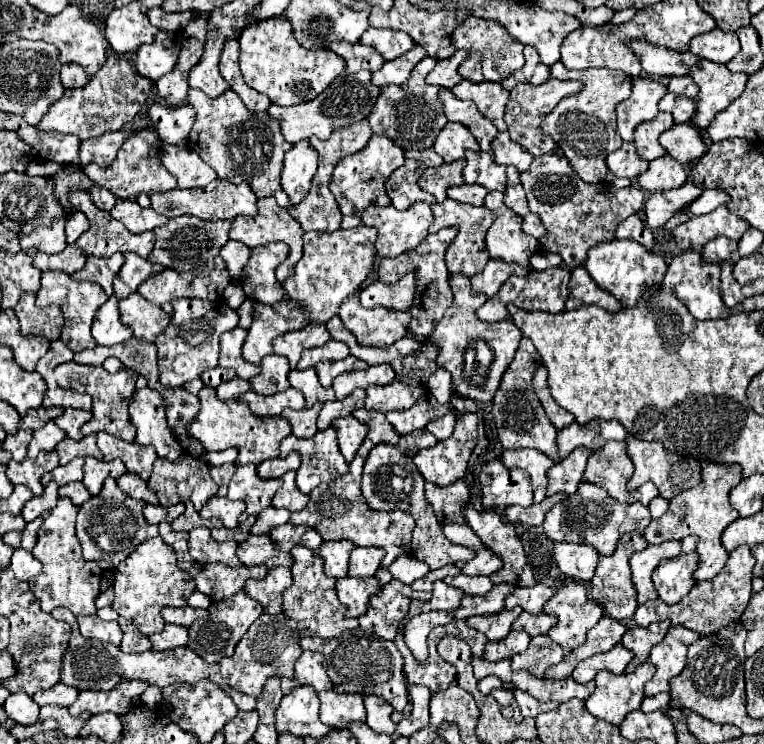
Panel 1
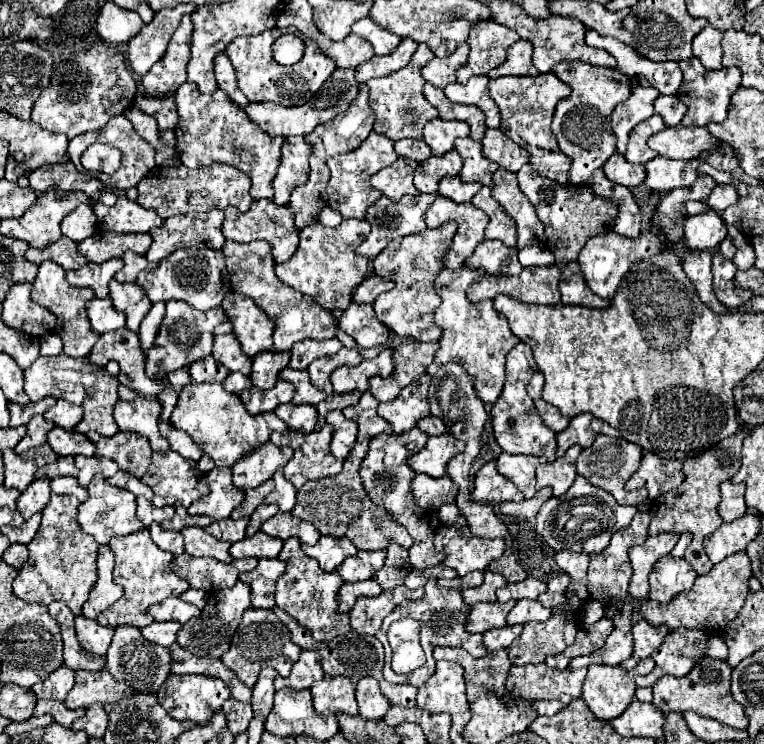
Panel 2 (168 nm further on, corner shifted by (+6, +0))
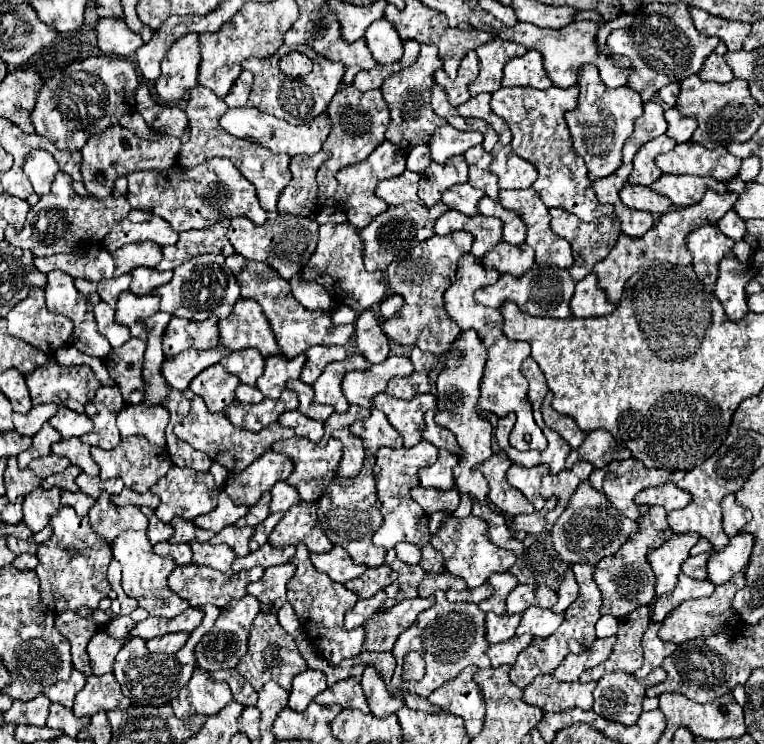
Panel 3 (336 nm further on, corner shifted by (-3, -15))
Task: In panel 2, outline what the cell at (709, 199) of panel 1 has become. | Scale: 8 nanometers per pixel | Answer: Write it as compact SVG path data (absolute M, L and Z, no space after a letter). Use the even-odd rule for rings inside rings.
M718 184L712 190L712 194L706 198L706 204L716 212L724 212L728 206L732 206L736 202L738 202L738 196L736 196L734 184Z

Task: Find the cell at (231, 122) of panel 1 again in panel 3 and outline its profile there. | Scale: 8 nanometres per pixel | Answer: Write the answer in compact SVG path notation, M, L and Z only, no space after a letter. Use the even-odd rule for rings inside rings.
M197 85L191 93L189 93L189 101L185 105L185 113L189 119L189 129L191 129L191 137L189 141L181 147L179 151L179 163L185 169L193 169L213 157L227 157L233 161L233 165L241 171L241 175L245 179L249 179L255 189L257 189L257 197L261 201L261 207L267 213L275 213L277 211L277 199L279 193L285 189L285 185L291 181L291 171L289 171L289 155L275 155L269 149L257 145L257 143L249 143L243 139L237 139L233 135L229 135L225 129L221 129L219 119L227 113L227 105L225 101L217 99L209 89Z

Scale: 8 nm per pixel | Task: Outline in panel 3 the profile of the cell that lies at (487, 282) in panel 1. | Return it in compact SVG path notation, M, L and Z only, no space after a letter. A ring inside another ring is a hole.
M499 243L493 251L489 251L489 255L485 255L483 267L495 269L501 275L511 273L515 277L521 277L535 265L533 257L533 249L525 243L521 247L509 247L507 243Z

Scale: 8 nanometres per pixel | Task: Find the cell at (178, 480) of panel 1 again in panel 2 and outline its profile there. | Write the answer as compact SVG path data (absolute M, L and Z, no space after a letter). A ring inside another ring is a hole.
M152 452L152 464L148 466L146 474L142 476L142 482L148 484L154 490L154 506L174 506L180 502L184 508L188 508L194 500L206 496L208 484L206 484L206 474L198 470L198 462L182 458L178 452Z

